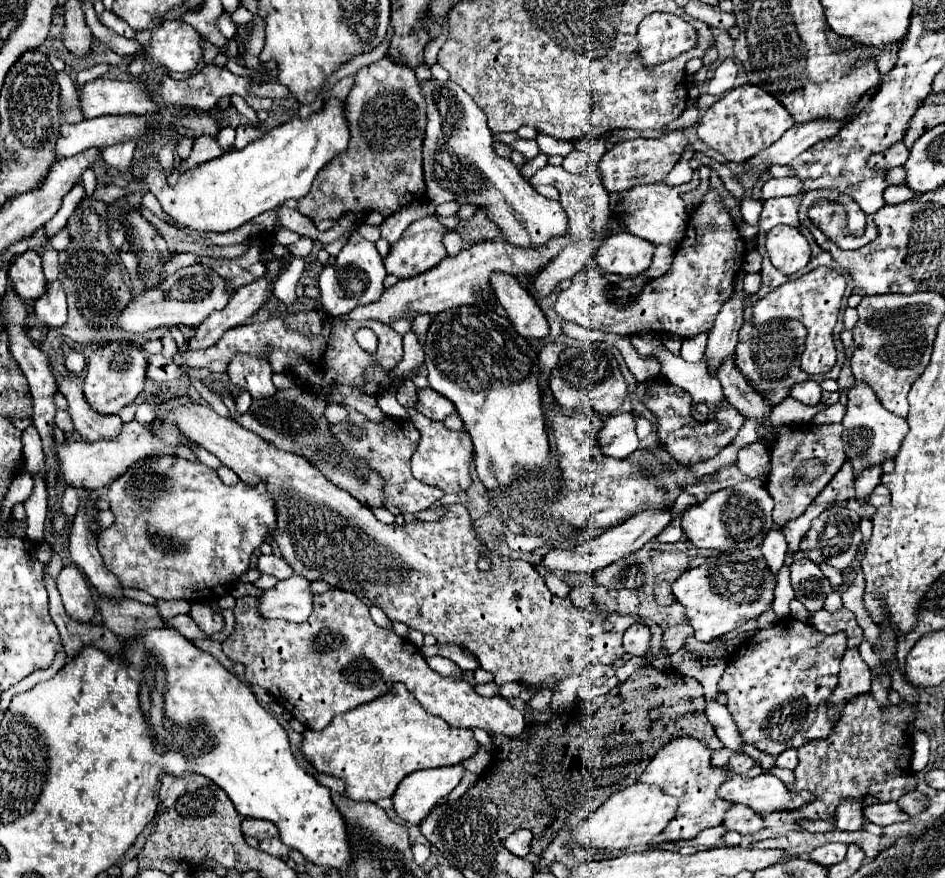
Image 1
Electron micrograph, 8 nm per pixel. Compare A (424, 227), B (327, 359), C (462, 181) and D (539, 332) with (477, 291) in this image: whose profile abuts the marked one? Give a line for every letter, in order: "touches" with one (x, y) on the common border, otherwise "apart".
A: touches (424, 270)
B: touches (366, 319)
C: touches (531, 246)
D: touches (504, 273)

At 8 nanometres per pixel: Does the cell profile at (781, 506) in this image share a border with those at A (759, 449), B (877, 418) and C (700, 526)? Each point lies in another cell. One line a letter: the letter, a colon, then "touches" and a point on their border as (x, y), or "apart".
A: touches (769, 459)
B: touches (842, 442)
C: touches (772, 499)

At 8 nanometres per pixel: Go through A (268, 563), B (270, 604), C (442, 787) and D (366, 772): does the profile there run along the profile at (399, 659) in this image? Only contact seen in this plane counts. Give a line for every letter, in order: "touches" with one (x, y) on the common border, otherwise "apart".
A: apart
B: touches (284, 618)
C: apart
D: touches (385, 694)

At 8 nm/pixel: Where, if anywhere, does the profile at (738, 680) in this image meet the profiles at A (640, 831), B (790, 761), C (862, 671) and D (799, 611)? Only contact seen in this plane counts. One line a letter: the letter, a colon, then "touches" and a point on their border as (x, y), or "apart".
A: apart
B: touches (786, 750)
C: touches (838, 679)
D: touches (799, 620)

